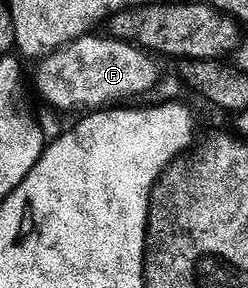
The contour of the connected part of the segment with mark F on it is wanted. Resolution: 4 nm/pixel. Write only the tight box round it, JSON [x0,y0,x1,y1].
[35,35,159,113]

